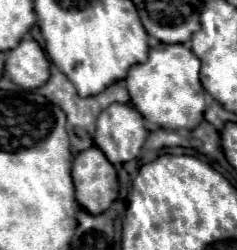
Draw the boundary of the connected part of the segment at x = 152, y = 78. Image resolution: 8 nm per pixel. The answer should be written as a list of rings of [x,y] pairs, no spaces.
[[[160,44],[150,48],[144,64],[134,64],[126,76],[130,102],[148,120],[166,130],[192,130],[204,120],[204,88],[200,84],[200,60],[184,44]]]

